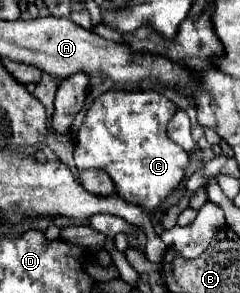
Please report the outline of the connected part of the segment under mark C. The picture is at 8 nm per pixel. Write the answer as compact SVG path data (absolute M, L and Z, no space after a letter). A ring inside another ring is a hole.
M107 91L89 107L75 139L75 165L79 171L101 169L113 179L119 197L155 209L181 183L189 155L167 137L167 123L177 105L161 91Z

